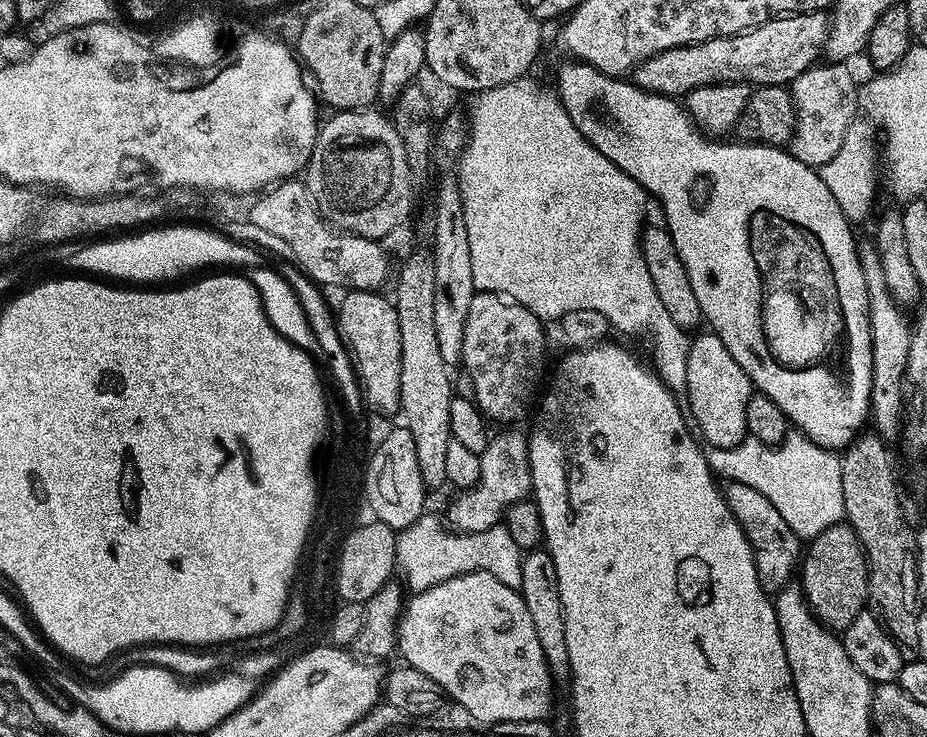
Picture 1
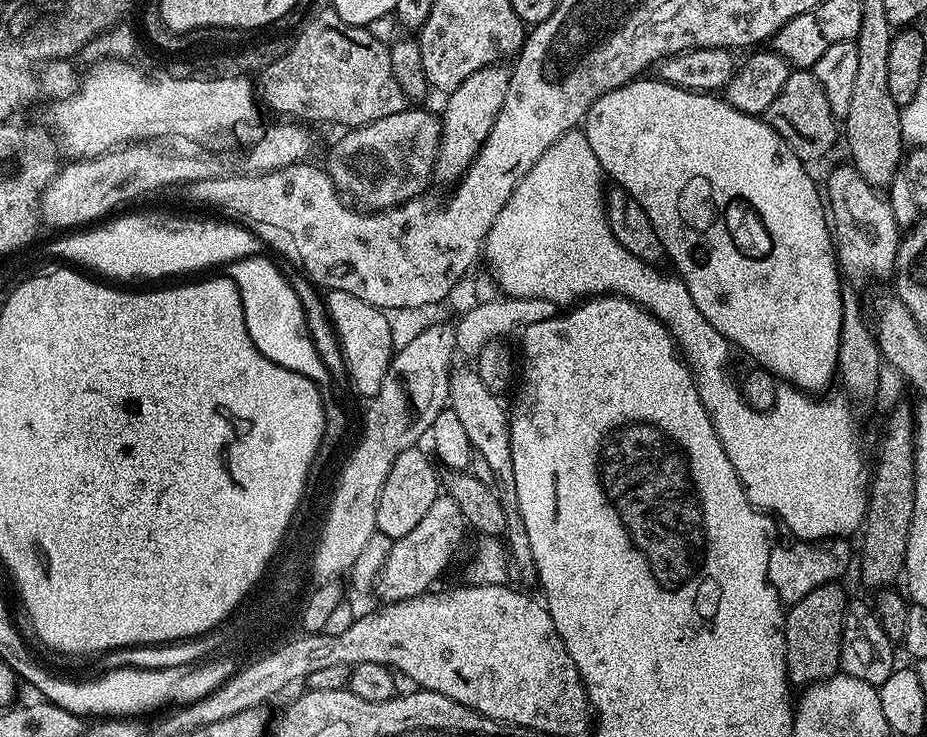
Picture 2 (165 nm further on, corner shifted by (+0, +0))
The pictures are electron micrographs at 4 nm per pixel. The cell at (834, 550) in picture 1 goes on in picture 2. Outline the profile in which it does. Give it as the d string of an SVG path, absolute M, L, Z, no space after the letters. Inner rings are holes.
M839 583L823 584L787 609L784 618L784 651L788 662L788 679L793 685L807 686L837 675L840 647L844 634L844 616L849 597L844 597Z

